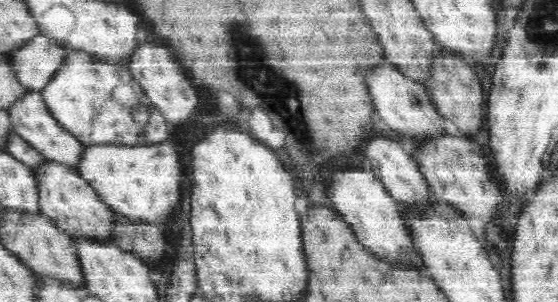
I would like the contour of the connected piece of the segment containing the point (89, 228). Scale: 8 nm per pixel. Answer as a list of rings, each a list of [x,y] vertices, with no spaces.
[[[50,161],[37,176],[42,215],[75,239],[103,244],[114,241],[118,213],[100,198],[96,189],[77,170]]]

